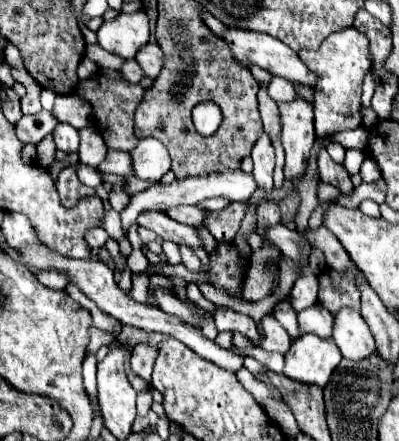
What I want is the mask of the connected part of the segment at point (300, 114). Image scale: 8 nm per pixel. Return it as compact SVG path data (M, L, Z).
M302 98L278 106L282 118L282 146L286 152L284 176L292 182L302 176L308 166L308 154L316 140L314 112L312 106Z

